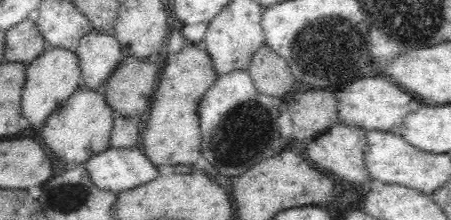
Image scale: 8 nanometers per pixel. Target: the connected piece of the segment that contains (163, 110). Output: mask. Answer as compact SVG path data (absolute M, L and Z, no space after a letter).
M189 43L168 61L163 69L151 103L151 112L143 130L140 146L153 165L190 165L202 156L198 109L203 94L218 78L207 50Z

